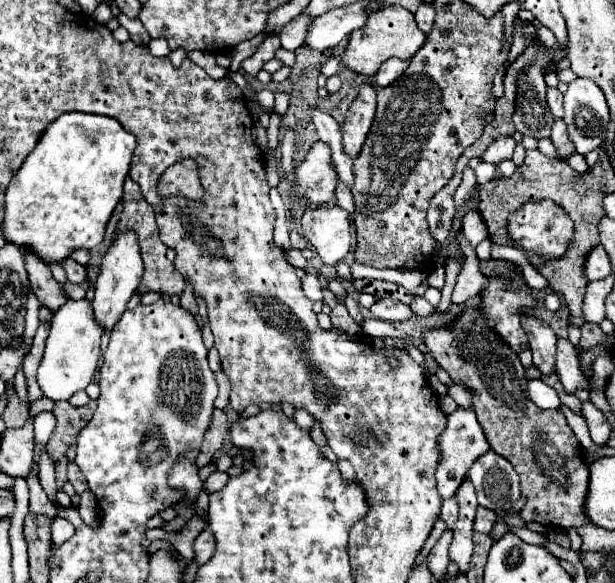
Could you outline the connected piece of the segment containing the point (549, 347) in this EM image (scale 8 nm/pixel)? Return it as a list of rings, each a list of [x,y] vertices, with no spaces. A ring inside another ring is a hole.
[[[524,316],[522,326],[528,334],[530,350],[532,350],[532,360],[534,366],[540,370],[542,376],[550,376],[556,370],[556,334],[552,332],[550,326],[546,326],[542,320]]]

